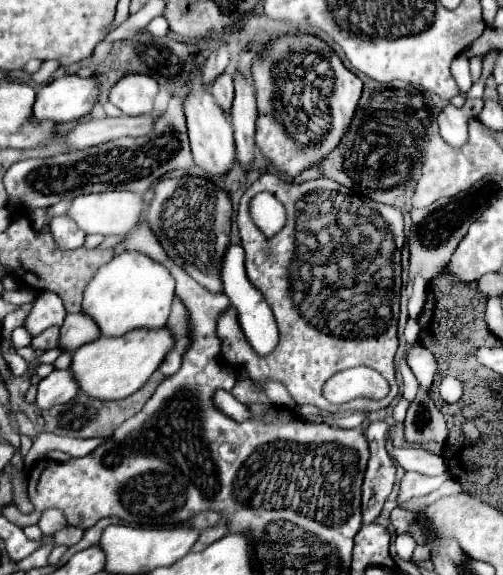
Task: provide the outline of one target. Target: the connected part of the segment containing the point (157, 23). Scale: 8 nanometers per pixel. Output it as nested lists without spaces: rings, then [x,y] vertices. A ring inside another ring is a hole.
[[[157,16],[155,20],[151,20],[151,22],[147,24],[147,30],[151,30],[153,36],[165,36],[167,30],[169,30],[169,24],[167,24],[165,16]]]

